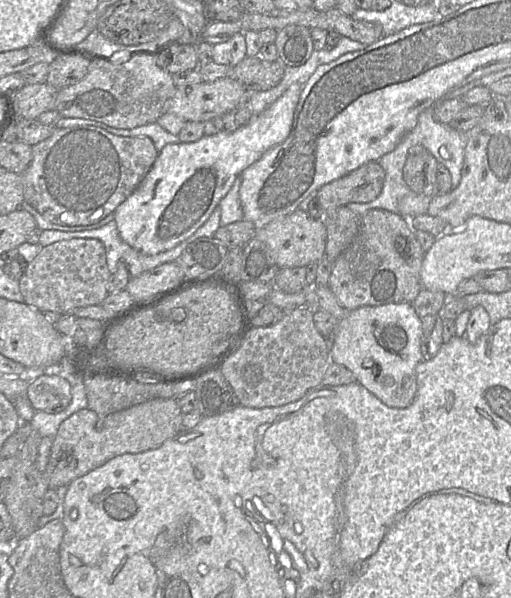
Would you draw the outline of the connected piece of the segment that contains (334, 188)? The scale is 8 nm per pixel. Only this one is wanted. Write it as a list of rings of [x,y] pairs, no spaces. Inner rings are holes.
[[[373,161],[322,186],[314,197],[324,211],[350,203],[369,203],[380,195],[384,180],[384,169],[378,161]]]

